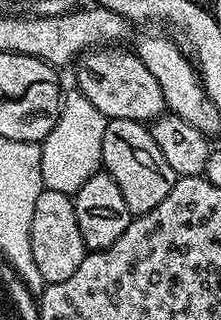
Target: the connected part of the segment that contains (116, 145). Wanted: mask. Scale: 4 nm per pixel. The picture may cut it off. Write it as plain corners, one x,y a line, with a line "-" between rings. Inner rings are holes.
113,118
106,124
106,132
100,136
100,160
103,169
118,184
122,197
126,199
126,208
135,216
150,212
150,208
158,208
170,188
174,188
177,174
174,168
162,156
158,144
154,144
151,129
145,123
134,120

